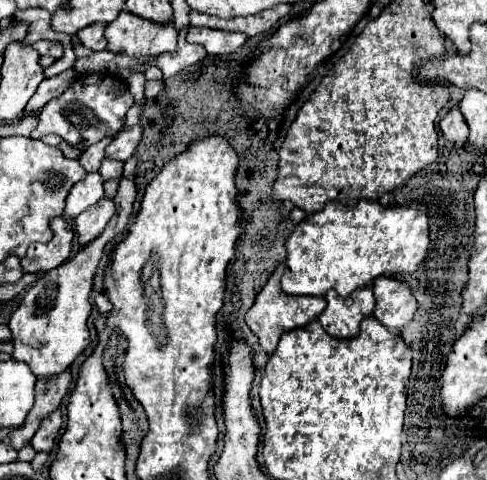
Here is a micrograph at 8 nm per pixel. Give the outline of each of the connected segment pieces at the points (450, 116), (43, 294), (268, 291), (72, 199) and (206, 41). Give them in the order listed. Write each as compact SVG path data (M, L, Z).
M452 108L442 120L440 120L440 130L446 142L462 146L468 140L468 126L464 122L464 116L460 116L458 108Z
M122 176L118 194L114 196L116 216L108 222L104 234L96 238L96 242L84 246L72 260L66 260L62 266L50 270L44 278L40 278L26 292L26 296L20 300L20 306L12 314L8 324L8 328L12 330L12 344L14 344L12 358L26 362L36 378L50 380L52 376L62 374L76 360L76 356L84 352L84 348L88 346L90 340L86 320L92 312L92 304L88 300L92 290L92 278L102 258L104 244L126 228L134 200L136 200L136 184L132 178Z
M278 266L274 270L274 274L268 278L266 286L258 292L254 306L246 314L246 324L258 336L260 346L266 354L272 354L276 350L278 340L284 332L294 330L294 328L302 328L304 324L316 320L320 310L324 310L324 306L326 306L322 296L288 296L288 294L282 294L282 290L280 290L282 270L284 270L284 266Z
M98 172L86 174L84 180L74 184L70 194L68 194L68 198L66 198L64 218L76 218L78 214L82 214L90 206L94 206L104 196L102 184L104 184L104 180L100 178Z
M190 28L186 40L192 42L192 44L204 46L206 52L212 54L212 56L228 56L228 54L234 54L236 50L240 50L244 46L244 42L248 40L248 36L244 36L240 32Z

